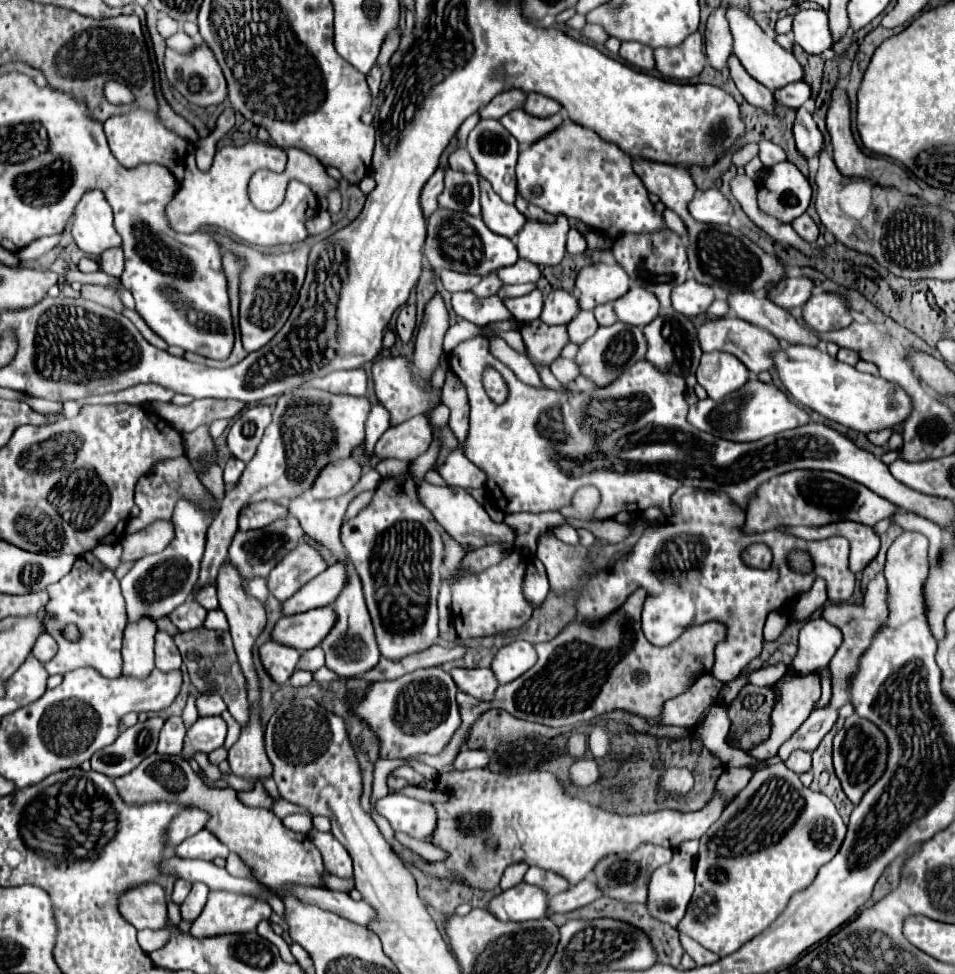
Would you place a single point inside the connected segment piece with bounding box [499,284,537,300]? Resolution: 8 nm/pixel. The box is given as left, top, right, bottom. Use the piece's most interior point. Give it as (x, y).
(524, 288)

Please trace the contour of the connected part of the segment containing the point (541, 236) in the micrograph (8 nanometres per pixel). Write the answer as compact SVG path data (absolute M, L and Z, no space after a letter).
M557 216L551 224L527 218L527 224L523 226L523 232L519 232L517 238L519 256L535 264L555 266L565 256L567 232L569 220L565 216Z

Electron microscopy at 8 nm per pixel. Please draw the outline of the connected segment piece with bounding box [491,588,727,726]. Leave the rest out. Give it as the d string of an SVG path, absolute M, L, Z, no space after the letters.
M643 588L635 590L619 610L615 610L611 616L603 620L599 628L589 628L585 622L581 624L579 620L575 620L557 638L535 644L537 654L539 654L537 664L531 670L527 670L523 676L519 676L517 680L499 686L491 706L503 708L515 718L539 722L545 726L569 726L569 724L589 722L613 710L625 710L641 718L657 716L665 700L689 690L699 676L711 672L713 650L725 638L727 630L719 622L705 622L705 624L687 628L671 646L655 648L645 640L641 632L641 624L639 624L641 612L637 608L637 594L647 594L647 592Z

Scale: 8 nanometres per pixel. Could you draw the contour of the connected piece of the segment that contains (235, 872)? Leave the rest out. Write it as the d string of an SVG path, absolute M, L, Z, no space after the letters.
M229 854L229 856L227 856L227 866L225 866L225 868L229 870L231 876L239 876L239 878L253 878L251 868L247 868L247 864L243 864L243 860L241 860L239 856L235 856L235 854Z

